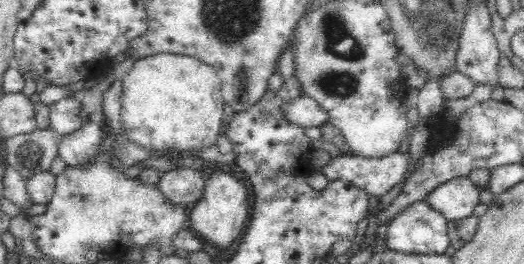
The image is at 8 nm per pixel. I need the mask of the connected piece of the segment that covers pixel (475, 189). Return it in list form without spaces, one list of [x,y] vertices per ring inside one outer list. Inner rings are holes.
[[[456,176],[436,185],[423,201],[447,220],[454,221],[472,215],[472,210],[479,203],[480,190],[481,187],[466,176]]]

